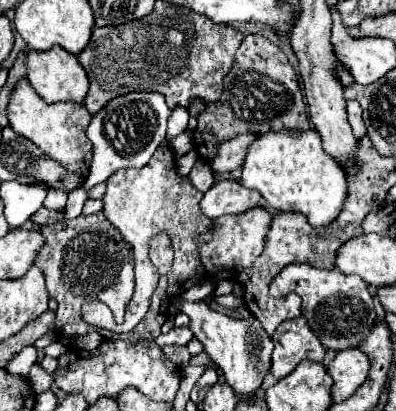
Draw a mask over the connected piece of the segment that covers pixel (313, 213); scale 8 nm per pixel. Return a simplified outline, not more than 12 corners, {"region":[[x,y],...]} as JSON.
{"region":[[315,129],[261,133],[241,185],[329,225],[345,171]]}

